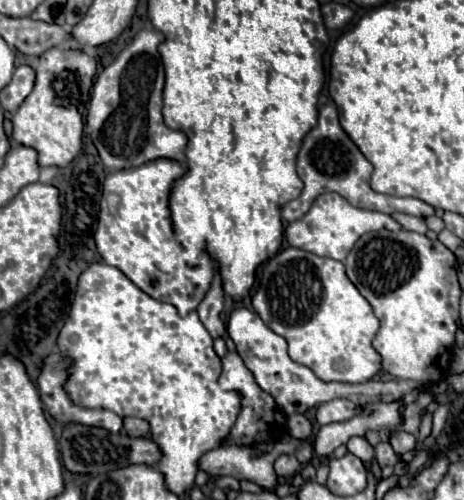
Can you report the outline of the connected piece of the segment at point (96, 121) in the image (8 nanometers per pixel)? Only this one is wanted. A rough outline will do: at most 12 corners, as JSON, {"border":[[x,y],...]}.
{"border":[[139,31],[93,85],[85,133],[109,169],[185,163],[161,113],[165,35]]}

